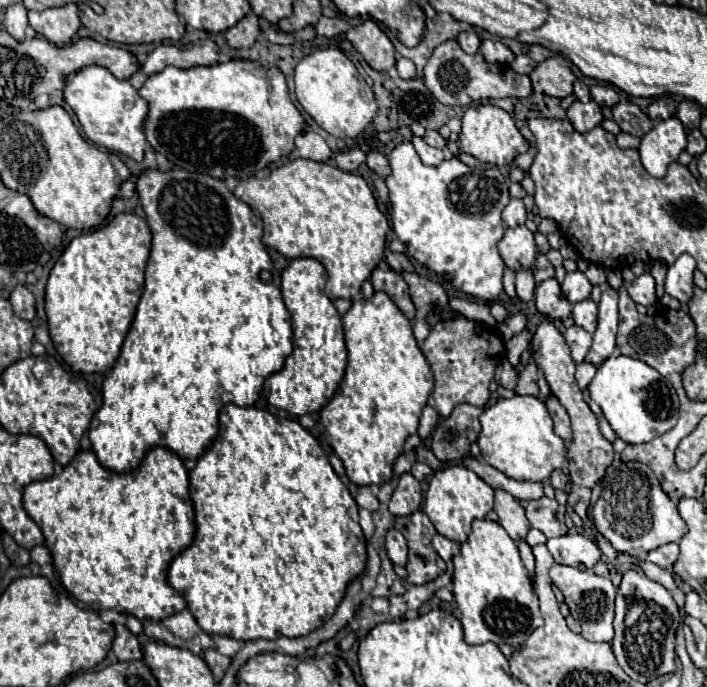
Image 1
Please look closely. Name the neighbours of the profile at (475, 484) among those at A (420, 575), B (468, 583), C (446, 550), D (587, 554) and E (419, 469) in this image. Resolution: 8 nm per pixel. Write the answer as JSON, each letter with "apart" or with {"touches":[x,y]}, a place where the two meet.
{"A":{"touches":[429,518]},"B":{"touches":[470,528]},"C":{"touches":[447,537]},"D":"apart","E":{"touches":[430,478]}}

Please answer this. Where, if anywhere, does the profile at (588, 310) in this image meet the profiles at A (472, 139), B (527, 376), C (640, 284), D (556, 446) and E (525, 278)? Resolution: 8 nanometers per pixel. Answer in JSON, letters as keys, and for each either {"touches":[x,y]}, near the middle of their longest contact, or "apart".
{"A":"apart","B":"apart","C":"apart","D":"apart","E":"apart"}

